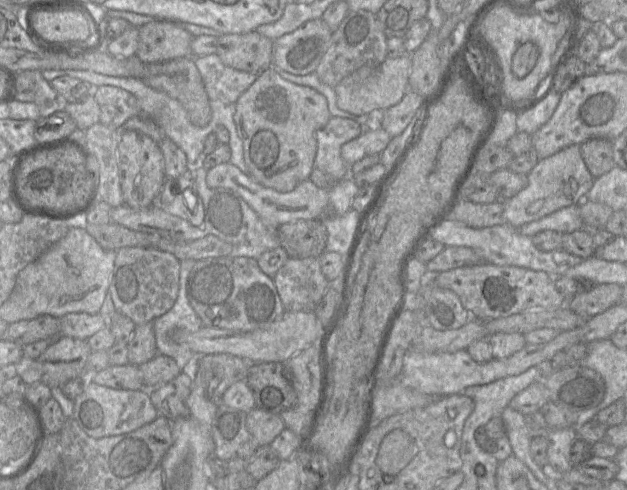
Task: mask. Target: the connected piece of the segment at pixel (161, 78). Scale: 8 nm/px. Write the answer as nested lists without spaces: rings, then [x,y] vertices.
[[[193,56],[151,64],[150,76],[143,80],[151,88],[178,100],[193,125],[203,127],[211,120],[209,98]]]

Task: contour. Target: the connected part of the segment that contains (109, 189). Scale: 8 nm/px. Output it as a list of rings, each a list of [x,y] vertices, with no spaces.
[[[98,122],[83,131],[83,143],[80,142],[87,156],[85,166],[95,183],[96,200],[104,201],[110,208],[123,204],[117,164],[119,137],[119,129]]]

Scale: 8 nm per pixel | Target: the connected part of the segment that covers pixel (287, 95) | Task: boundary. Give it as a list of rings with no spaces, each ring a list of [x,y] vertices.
[[[273,66],[259,72],[256,80],[235,102],[233,115],[237,134],[242,141],[248,175],[264,187],[282,193],[292,191],[302,181],[309,179],[317,150],[315,133],[330,118],[327,100],[321,93],[311,87],[285,80]]]

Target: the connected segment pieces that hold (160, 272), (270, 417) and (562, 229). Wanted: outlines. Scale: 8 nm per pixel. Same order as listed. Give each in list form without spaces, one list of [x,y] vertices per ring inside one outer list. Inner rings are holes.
[[[124,247],[116,251],[114,270],[108,288],[114,307],[117,312],[130,318],[135,325],[152,322],[157,317],[169,311],[179,291],[180,261],[171,253],[151,247]]]
[[[258,408],[246,413],[246,423],[258,446],[270,445],[285,428],[280,415]]]
[[[579,204],[557,210],[537,221],[522,225],[518,232],[533,237],[537,233],[552,230],[559,233],[572,233],[584,228],[582,218],[579,214]]]

